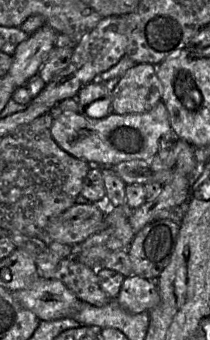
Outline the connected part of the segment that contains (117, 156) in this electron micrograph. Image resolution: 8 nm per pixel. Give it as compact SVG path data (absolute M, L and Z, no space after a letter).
M161 100L156 104L156 106L153 109L151 109L150 111L145 112L145 113L134 113L134 114L120 115L120 114L116 114L113 112L108 113L108 112L106 112L107 110L105 110L105 111L84 110L84 111L92 111L93 114L97 115L97 117L89 117L87 114L81 114L78 112L73 112L73 111L57 112L54 116L50 131L51 131L51 136L52 136L53 140L56 142L56 144L62 150L64 150L65 152L67 152L68 154L70 154L71 156L73 156L77 159L81 159L81 160L88 162L90 165L96 165L99 167L112 167L113 165L115 165L119 162L123 162L123 161L129 161L129 160L134 160L134 159L142 159L142 160L148 159L158 153L160 142L161 142L162 138L165 135L172 135L172 133L173 133L171 123L170 123L169 112L167 110L166 105Z

